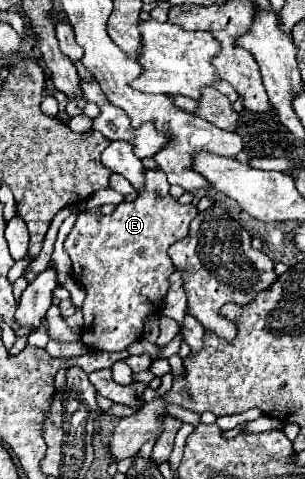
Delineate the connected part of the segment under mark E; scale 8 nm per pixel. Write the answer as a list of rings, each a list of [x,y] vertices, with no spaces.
[[[145,170],[145,178],[145,192],[139,194],[135,202],[121,202],[111,216],[103,216],[101,208],[81,212],[65,240],[65,250],[73,264],[73,278],[81,282],[87,294],[83,302],[85,324],[81,330],[81,340],[93,350],[119,352],[141,338],[147,312],[159,312],[169,290],[169,274],[175,270],[171,258],[167,256],[167,248],[187,236],[189,222],[197,216],[195,206],[181,206],[169,196],[169,182],[163,170]]]

